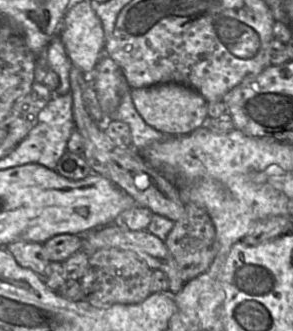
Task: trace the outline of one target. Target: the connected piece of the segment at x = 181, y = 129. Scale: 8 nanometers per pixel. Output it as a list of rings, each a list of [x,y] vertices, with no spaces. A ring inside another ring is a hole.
[[[163,83],[131,90],[131,98],[143,120],[152,128],[166,135],[185,135],[203,127],[207,101],[196,90],[178,83]]]

